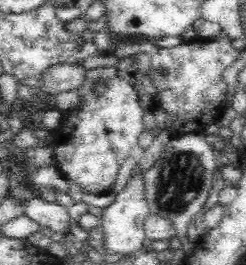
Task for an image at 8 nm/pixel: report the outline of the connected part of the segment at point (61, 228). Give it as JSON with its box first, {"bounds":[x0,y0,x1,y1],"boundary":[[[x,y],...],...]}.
{"bounds":[23,197,72,233],"boundary":[[[41,197],[31,198],[26,201],[23,212],[41,227],[49,227],[52,233],[69,233],[72,218],[69,219],[67,208],[57,202],[50,203]]]}

